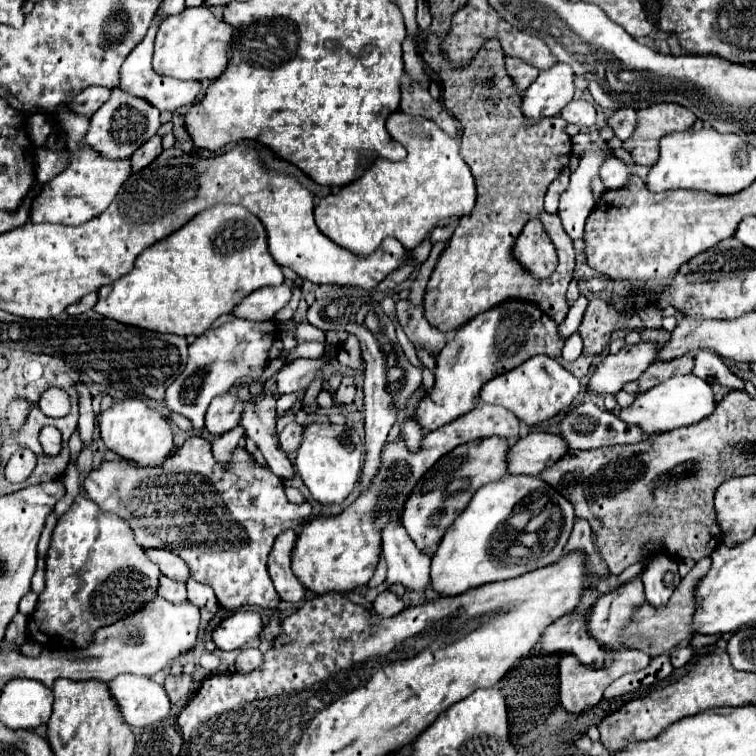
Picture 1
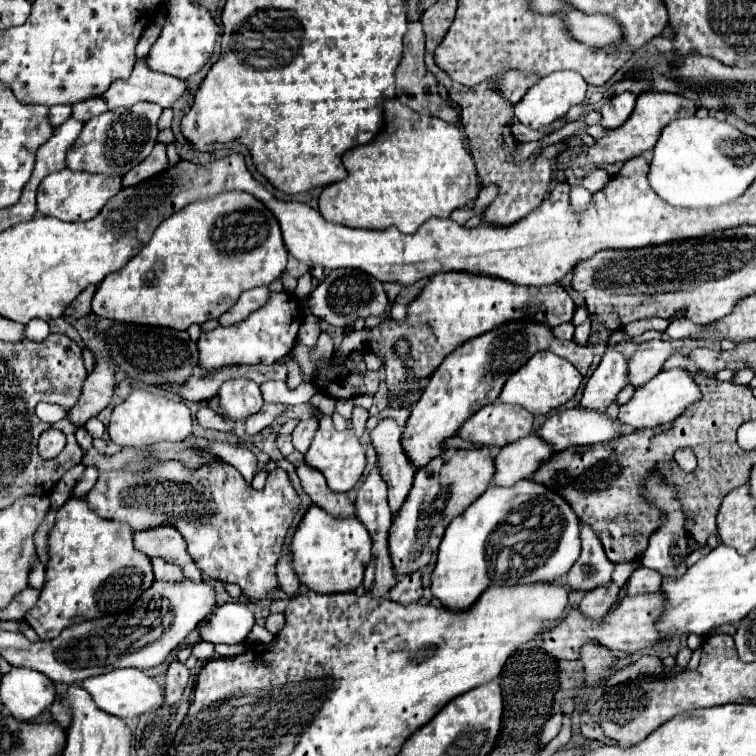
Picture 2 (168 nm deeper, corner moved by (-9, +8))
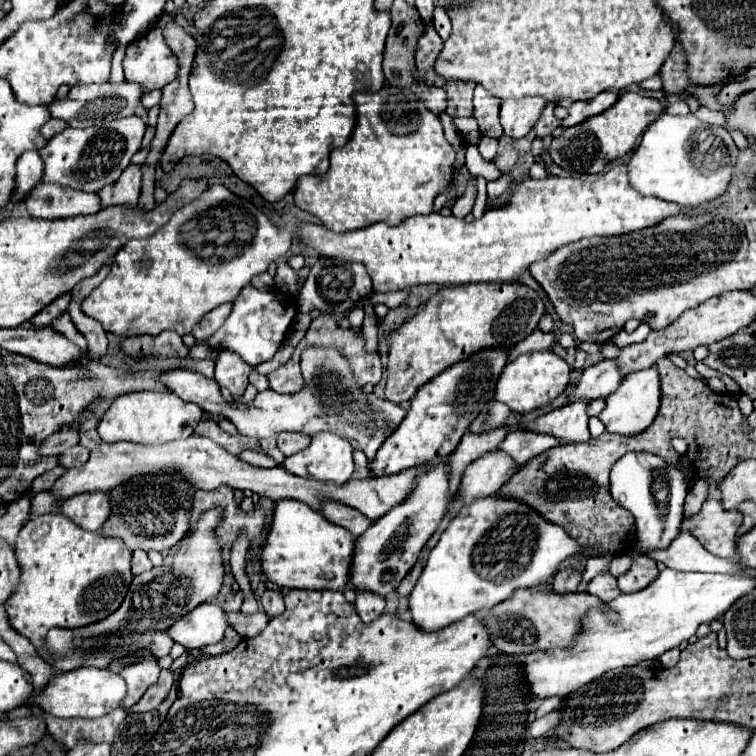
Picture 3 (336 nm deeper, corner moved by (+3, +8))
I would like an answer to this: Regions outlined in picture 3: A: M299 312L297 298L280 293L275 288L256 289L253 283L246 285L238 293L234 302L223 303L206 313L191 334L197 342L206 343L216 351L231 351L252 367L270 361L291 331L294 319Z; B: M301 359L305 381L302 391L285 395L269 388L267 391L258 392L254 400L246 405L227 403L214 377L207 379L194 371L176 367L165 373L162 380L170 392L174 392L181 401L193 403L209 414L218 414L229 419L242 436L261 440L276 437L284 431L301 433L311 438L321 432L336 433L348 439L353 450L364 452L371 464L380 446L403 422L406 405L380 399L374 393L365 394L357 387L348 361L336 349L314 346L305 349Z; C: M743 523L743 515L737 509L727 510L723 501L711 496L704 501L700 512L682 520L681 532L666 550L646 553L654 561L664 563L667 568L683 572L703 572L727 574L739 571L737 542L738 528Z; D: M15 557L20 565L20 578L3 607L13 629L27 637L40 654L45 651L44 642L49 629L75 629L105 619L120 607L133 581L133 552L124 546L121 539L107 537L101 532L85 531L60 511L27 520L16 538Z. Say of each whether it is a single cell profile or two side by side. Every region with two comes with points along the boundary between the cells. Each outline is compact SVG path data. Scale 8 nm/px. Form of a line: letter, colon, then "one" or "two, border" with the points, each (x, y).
A: two, border (233, 302), (229, 315), (205, 341)
B: one
C: two, border (681, 530), (687, 530), (713, 554), (737, 559)
D: one

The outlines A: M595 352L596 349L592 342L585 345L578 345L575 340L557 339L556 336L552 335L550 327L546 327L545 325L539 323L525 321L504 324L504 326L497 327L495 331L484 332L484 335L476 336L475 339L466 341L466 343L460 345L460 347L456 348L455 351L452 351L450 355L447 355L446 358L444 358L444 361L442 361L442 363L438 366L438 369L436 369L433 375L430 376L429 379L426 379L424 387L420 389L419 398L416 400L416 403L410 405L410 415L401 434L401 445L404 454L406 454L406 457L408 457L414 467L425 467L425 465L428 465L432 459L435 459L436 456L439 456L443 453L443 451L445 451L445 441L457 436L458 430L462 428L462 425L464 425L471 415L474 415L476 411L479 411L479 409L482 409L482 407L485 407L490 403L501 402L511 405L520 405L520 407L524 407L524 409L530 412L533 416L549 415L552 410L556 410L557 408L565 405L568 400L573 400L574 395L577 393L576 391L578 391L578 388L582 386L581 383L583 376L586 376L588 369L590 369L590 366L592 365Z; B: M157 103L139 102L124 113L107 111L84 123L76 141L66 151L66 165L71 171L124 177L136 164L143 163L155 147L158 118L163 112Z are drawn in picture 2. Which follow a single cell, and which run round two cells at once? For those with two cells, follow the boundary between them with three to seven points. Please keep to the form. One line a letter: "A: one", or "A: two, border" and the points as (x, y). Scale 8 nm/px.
A: two, border (583, 375), (568, 360), (551, 350), (539, 350), (503, 384), (498, 396), (499, 401)
B: one

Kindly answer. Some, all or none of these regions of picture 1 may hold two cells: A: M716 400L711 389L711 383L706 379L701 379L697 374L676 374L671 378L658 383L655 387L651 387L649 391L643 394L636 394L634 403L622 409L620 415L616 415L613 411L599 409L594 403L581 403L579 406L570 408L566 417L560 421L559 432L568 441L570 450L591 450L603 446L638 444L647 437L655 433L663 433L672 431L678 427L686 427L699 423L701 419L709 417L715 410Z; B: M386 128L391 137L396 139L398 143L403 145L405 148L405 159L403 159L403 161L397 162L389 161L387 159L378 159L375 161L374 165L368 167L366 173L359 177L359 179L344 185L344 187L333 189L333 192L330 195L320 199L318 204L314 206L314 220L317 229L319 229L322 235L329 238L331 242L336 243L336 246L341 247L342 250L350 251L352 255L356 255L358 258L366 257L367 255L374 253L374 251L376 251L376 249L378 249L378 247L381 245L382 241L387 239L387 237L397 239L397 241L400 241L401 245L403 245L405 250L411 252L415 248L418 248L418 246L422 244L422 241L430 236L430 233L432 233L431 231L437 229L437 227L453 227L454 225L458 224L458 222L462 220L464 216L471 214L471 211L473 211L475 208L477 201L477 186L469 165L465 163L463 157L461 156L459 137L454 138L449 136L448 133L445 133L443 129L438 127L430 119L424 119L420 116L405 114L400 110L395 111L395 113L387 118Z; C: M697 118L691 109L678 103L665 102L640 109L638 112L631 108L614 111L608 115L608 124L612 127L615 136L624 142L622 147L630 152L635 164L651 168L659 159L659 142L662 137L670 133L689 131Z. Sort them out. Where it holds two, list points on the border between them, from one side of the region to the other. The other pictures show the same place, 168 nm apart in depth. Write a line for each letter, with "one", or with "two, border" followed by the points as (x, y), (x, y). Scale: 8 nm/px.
A: two, border (617, 416), (626, 422), (638, 425), (649, 436)
B: one
C: two, border (637, 112), (637, 126), (624, 142)

